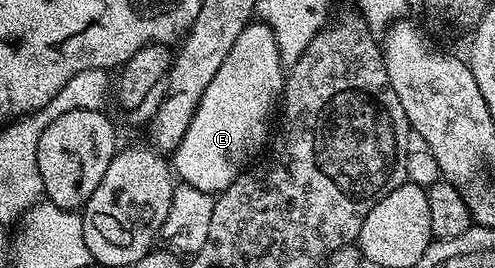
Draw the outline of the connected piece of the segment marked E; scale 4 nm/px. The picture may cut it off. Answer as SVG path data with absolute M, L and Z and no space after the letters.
M253 22L246 25L242 34L238 34L238 42L230 46L230 54L226 54L226 62L218 66L218 74L210 78L210 86L206 86L206 94L202 94L202 102L198 102L198 110L190 122L190 130L186 130L182 142L175 150L175 175L183 183L203 192L219 194L226 191L239 178L240 173L265 151L270 140L268 127L271 124L273 127L274 117L282 100L285 79L286 65L280 58L278 42L267 24Z

